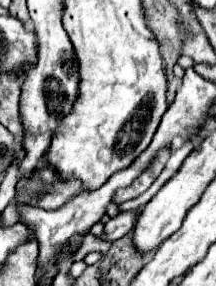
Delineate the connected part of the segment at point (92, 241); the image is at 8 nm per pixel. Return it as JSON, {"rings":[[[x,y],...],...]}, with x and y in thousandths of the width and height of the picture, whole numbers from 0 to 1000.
{"rings":[[[412,815],[394,825],[380,857],[333,906],[333,916],[389,906],[389,899],[421,881],[491,885],[514,857],[519,846],[477,843],[454,825]]]}

